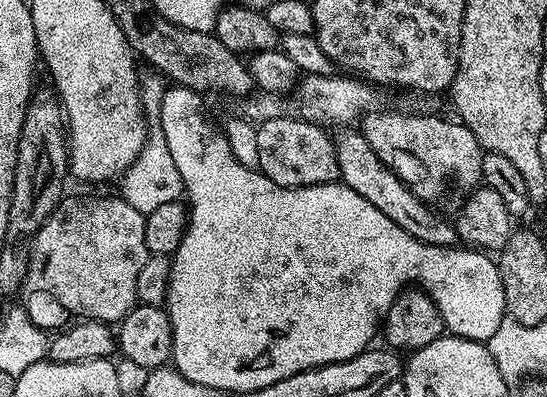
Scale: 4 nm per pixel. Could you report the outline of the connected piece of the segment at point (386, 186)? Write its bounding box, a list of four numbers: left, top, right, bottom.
[333,130,459,246]

